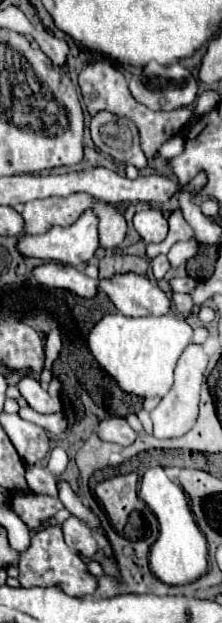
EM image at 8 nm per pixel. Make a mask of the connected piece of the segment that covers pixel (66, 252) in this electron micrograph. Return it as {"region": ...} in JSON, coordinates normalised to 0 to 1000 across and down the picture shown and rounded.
{"region":[[[401,334],[383,337],[356,353],[338,360],[320,360],[311,366],[284,369],[221,369],[212,376],[185,379],[131,379],[104,376],[86,385],[86,401],[113,411],[167,411],[194,417],[239,417],[239,421],[275,421],[275,424],[320,424],[320,427],[374,427],[392,417],[410,417],[410,411],[428,408],[428,401],[446,398],[446,350],[428,347],[428,340]]]}

